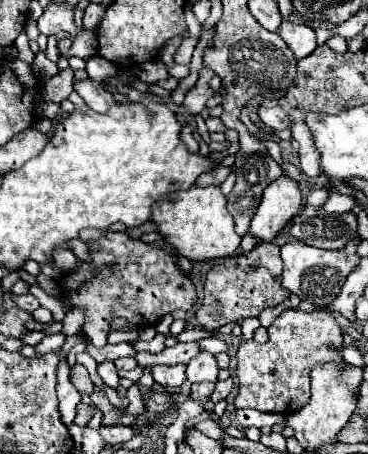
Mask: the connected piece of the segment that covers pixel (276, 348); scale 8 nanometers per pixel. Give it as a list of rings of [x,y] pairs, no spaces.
[[[284,311],[268,329],[268,341],[246,341],[238,349],[238,395],[236,409],[250,407],[266,413],[290,415],[310,401],[310,371],[320,363],[344,363],[340,349],[344,345],[340,325],[324,311]]]

